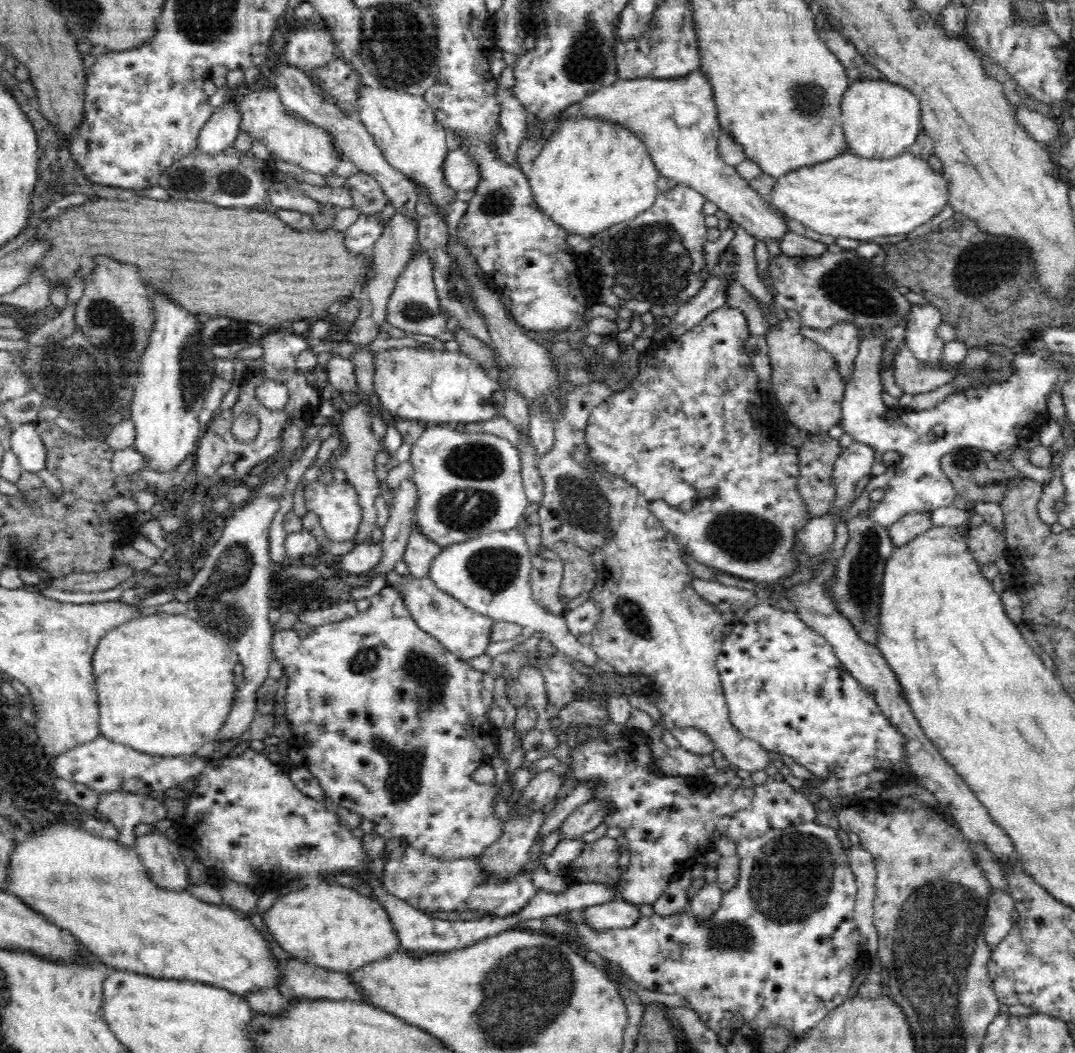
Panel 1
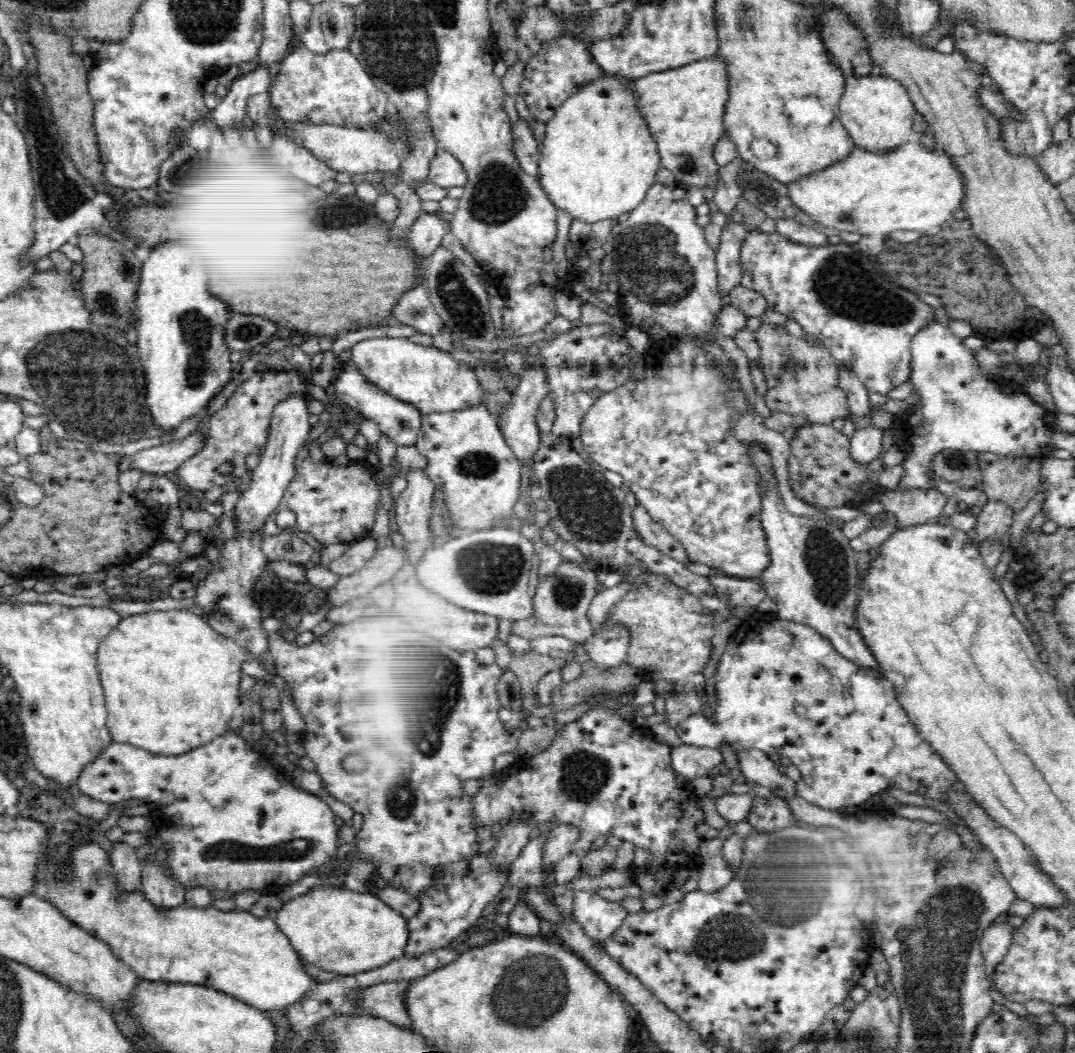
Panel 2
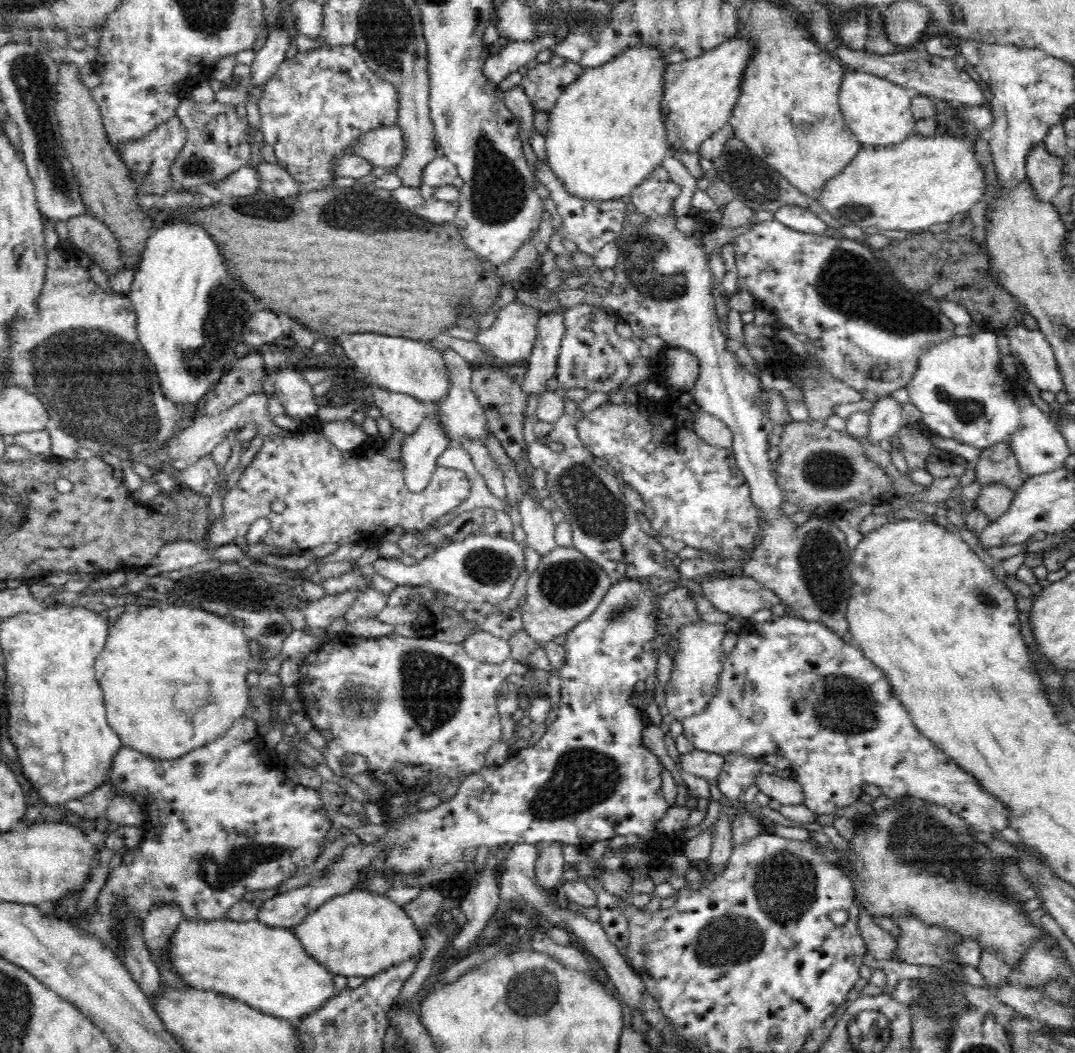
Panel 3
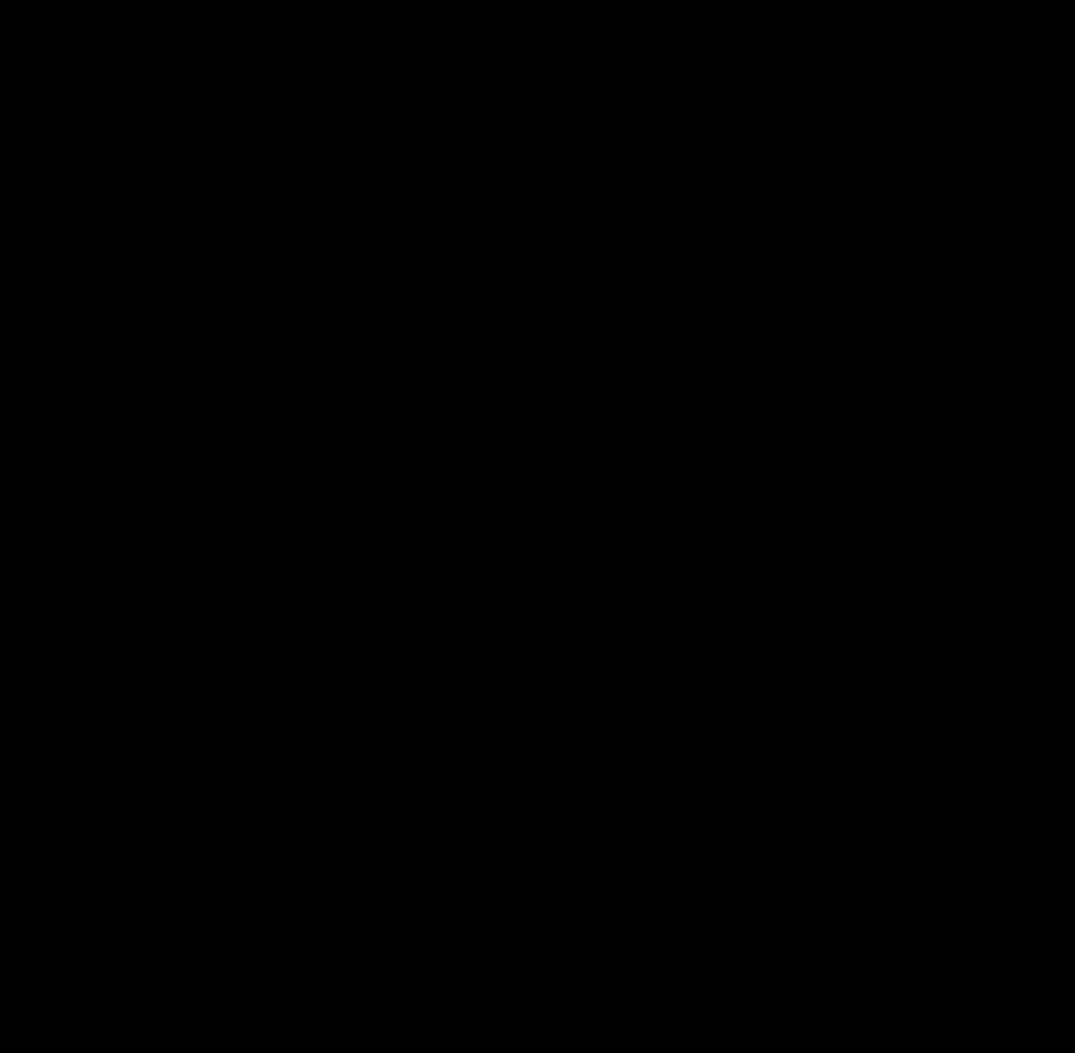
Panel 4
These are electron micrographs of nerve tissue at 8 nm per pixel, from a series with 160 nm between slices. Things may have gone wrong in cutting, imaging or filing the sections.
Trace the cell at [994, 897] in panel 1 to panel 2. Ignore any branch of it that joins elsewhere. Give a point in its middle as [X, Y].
[996, 940]

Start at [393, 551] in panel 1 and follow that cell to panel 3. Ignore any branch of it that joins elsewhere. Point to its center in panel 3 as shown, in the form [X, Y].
[319, 614]

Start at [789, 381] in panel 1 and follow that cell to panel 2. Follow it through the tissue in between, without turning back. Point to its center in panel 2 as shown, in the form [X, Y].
[803, 380]

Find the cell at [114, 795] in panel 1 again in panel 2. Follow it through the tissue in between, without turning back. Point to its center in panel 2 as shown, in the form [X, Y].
[128, 870]

